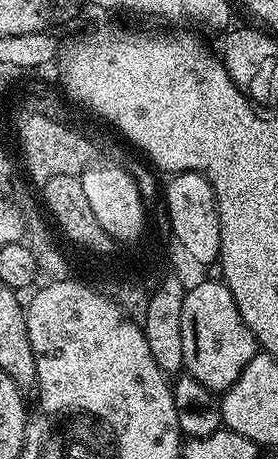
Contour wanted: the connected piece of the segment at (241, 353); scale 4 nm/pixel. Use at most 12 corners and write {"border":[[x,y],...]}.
{"border":[[226,283],[183,297],[186,374],[222,393],[257,354]]}

